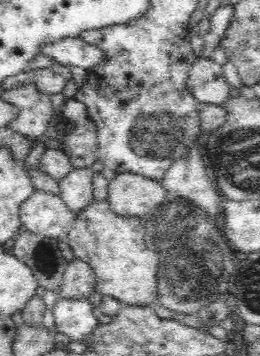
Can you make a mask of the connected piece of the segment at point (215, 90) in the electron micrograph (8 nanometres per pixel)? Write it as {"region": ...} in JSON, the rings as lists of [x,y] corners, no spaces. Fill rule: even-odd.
{"region":[[[202,53],[191,65],[186,85],[200,103],[222,105],[229,98],[231,85],[227,83],[221,66]]]}

